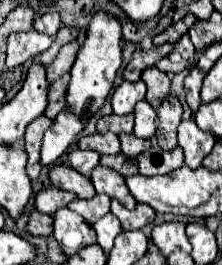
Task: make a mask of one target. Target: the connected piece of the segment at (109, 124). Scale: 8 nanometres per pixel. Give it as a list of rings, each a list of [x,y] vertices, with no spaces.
[[[117,114],[101,116],[99,122],[97,122],[97,132],[99,134],[105,134],[105,132],[113,132],[113,134],[133,132],[133,114],[127,114],[127,116],[117,116]]]

